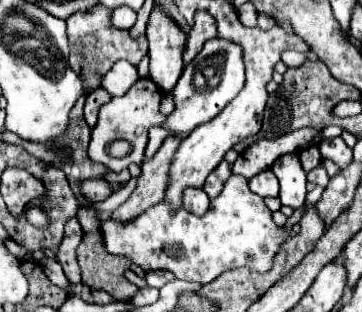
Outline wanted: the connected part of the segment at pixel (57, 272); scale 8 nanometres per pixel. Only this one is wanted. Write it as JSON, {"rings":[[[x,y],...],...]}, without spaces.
{"rings":[[[44,258],[44,260],[42,260],[42,268],[44,268],[46,276],[48,276],[56,286],[66,288],[66,292],[70,292],[70,294],[74,292],[74,290],[72,290],[72,282],[64,276],[62,266],[60,266],[56,260],[48,260],[48,258]]]}

